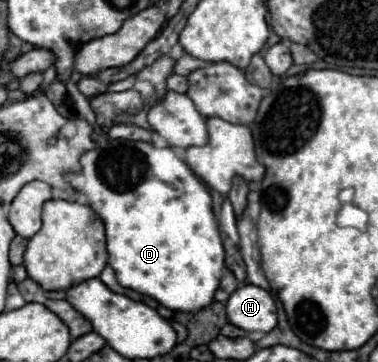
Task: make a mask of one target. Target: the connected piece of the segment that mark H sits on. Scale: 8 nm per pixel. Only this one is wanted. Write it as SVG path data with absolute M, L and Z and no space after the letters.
M256 285L238 287L226 303L228 321L244 331L270 333L276 327L276 303L268 291Z

